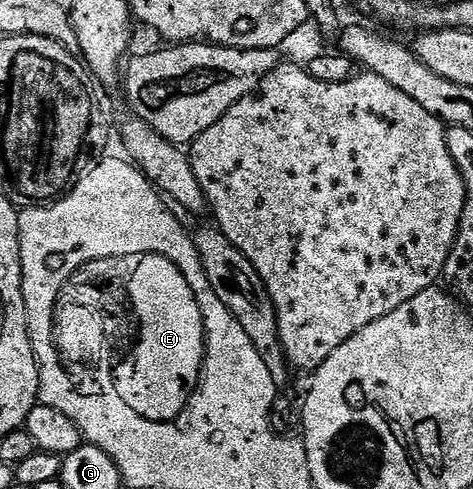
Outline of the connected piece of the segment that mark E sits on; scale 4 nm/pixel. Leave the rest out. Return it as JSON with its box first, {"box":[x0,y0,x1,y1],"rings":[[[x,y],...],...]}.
{"box":[117,258,201,418],"rings":[[[149,258],[145,266],[135,268],[133,302],[137,302],[137,310],[141,310],[145,338],[141,338],[137,358],[133,358],[129,366],[119,366],[117,369],[117,386],[121,386],[125,402],[129,402],[129,406],[137,406],[141,414],[149,414],[149,418],[173,418],[173,414],[181,410],[181,402],[185,402],[185,394],[189,394],[193,378],[197,378],[197,358],[201,358],[201,322],[197,322],[197,306],[193,306],[193,298],[189,298],[185,282],[177,278],[177,270],[173,270],[169,262],[161,262],[161,258]]]}

